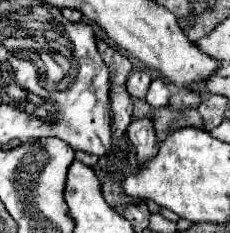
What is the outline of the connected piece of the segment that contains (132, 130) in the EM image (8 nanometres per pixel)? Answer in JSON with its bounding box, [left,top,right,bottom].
[127,119,159,163]

